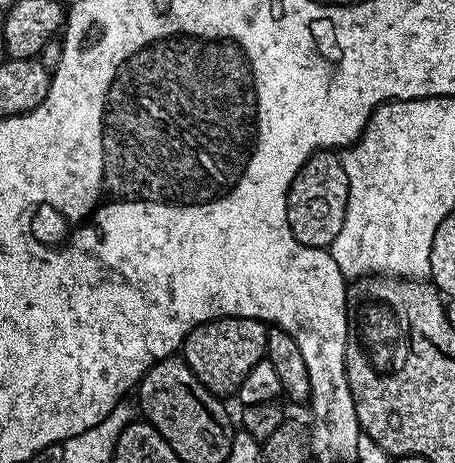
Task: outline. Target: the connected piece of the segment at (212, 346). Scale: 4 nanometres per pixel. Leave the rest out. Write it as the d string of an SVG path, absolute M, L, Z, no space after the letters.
M212 319L191 329L183 344L183 358L212 395L232 396L239 389L243 377L247 377L247 373L251 373L251 369L265 358L268 336L266 324L259 319Z

